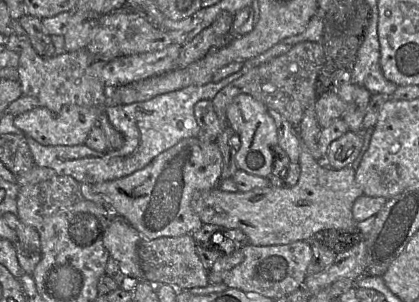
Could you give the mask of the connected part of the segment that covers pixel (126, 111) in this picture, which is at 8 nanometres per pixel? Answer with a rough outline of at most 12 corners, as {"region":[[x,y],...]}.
{"region":[[324,19],[219,82],[107,107],[120,149],[44,146],[34,164],[90,185],[131,175],[198,136],[194,106],[293,45],[321,43]]}

